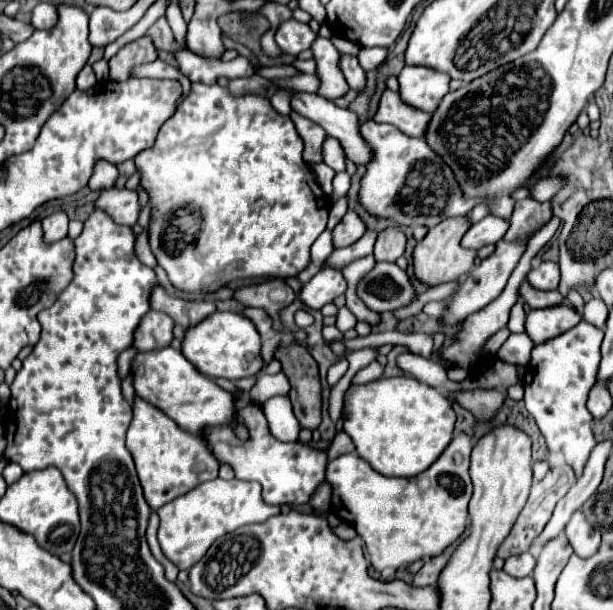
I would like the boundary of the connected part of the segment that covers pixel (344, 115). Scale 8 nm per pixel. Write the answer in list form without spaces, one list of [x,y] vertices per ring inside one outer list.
[[[293,92],[291,108],[323,126],[329,136],[337,138],[351,162],[359,166],[367,166],[371,162],[373,148],[361,136],[361,124],[355,112],[349,108],[339,108],[329,100],[307,92]]]

